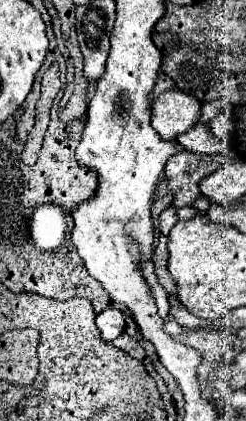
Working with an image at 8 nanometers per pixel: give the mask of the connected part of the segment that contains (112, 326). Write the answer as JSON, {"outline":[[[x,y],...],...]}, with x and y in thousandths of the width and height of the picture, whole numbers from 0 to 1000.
{"outline":[[[435,732],[386,751],[386,770],[411,789],[467,789],[467,803],[508,784],[500,741],[476,732]]]}

